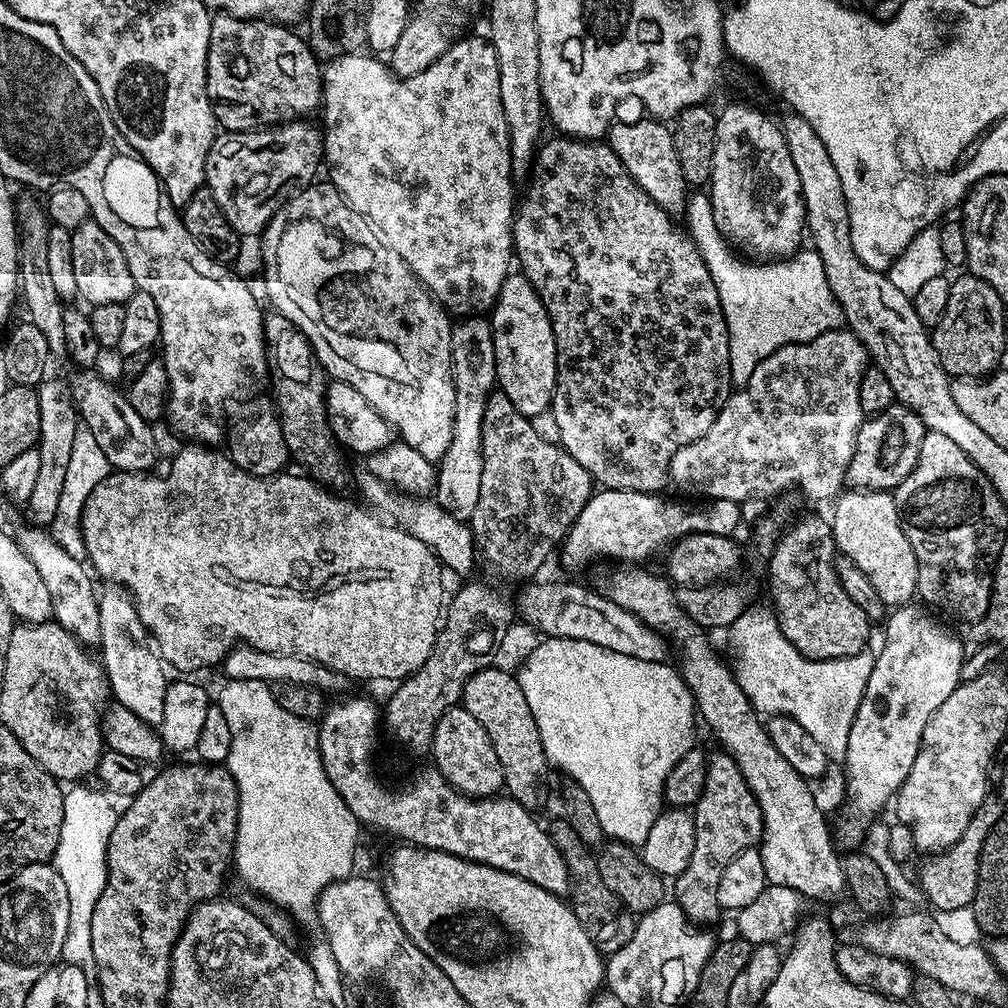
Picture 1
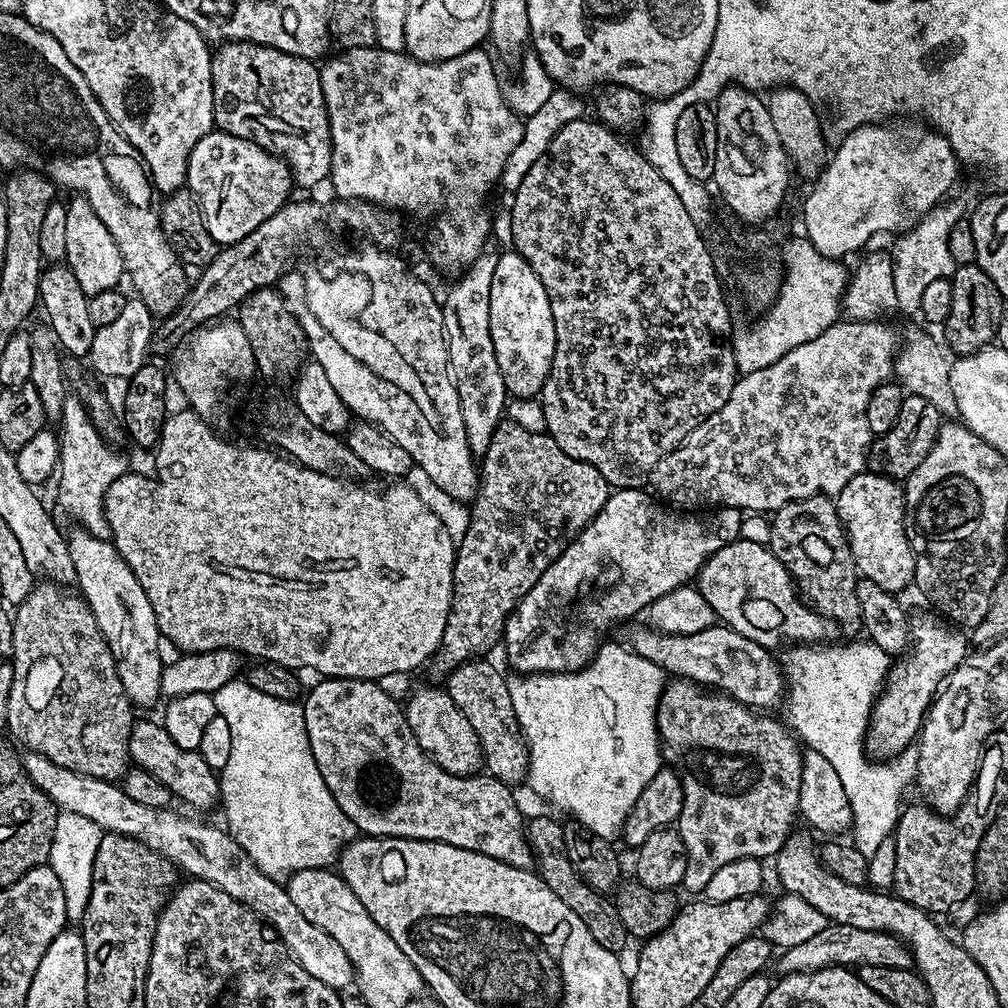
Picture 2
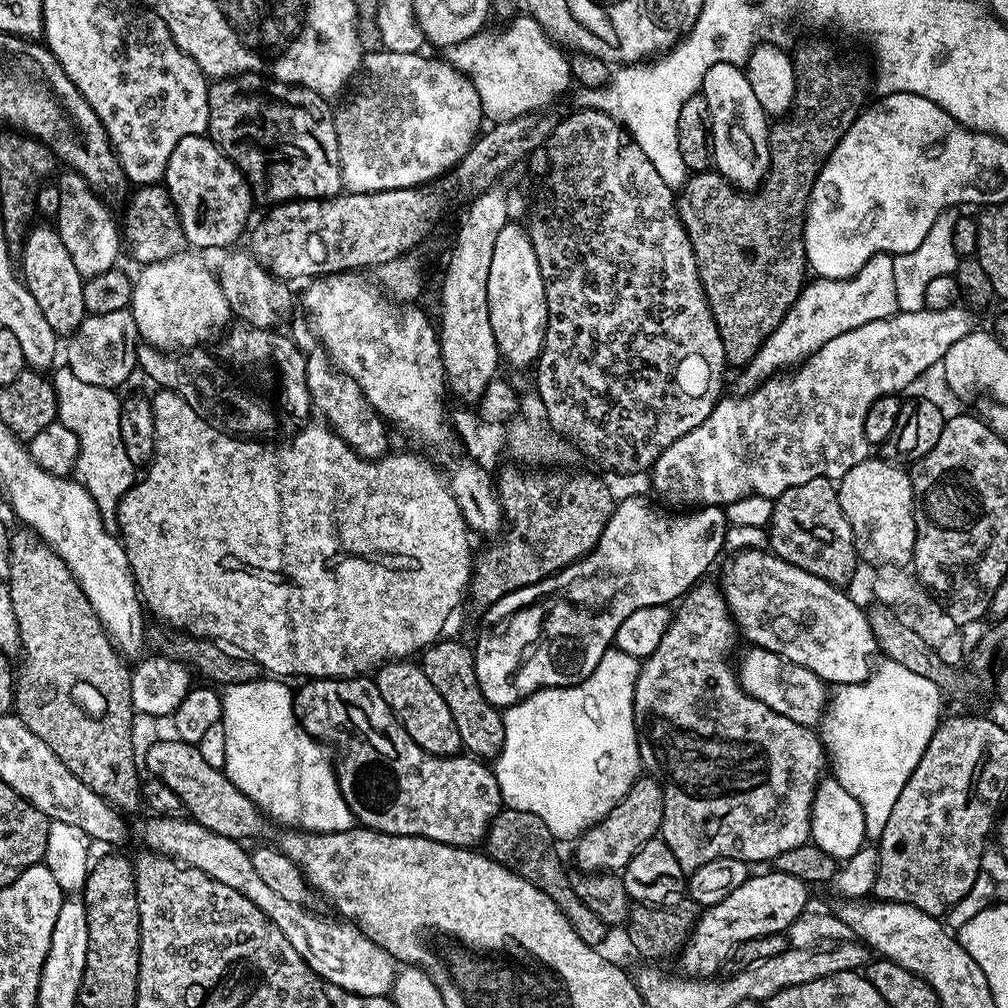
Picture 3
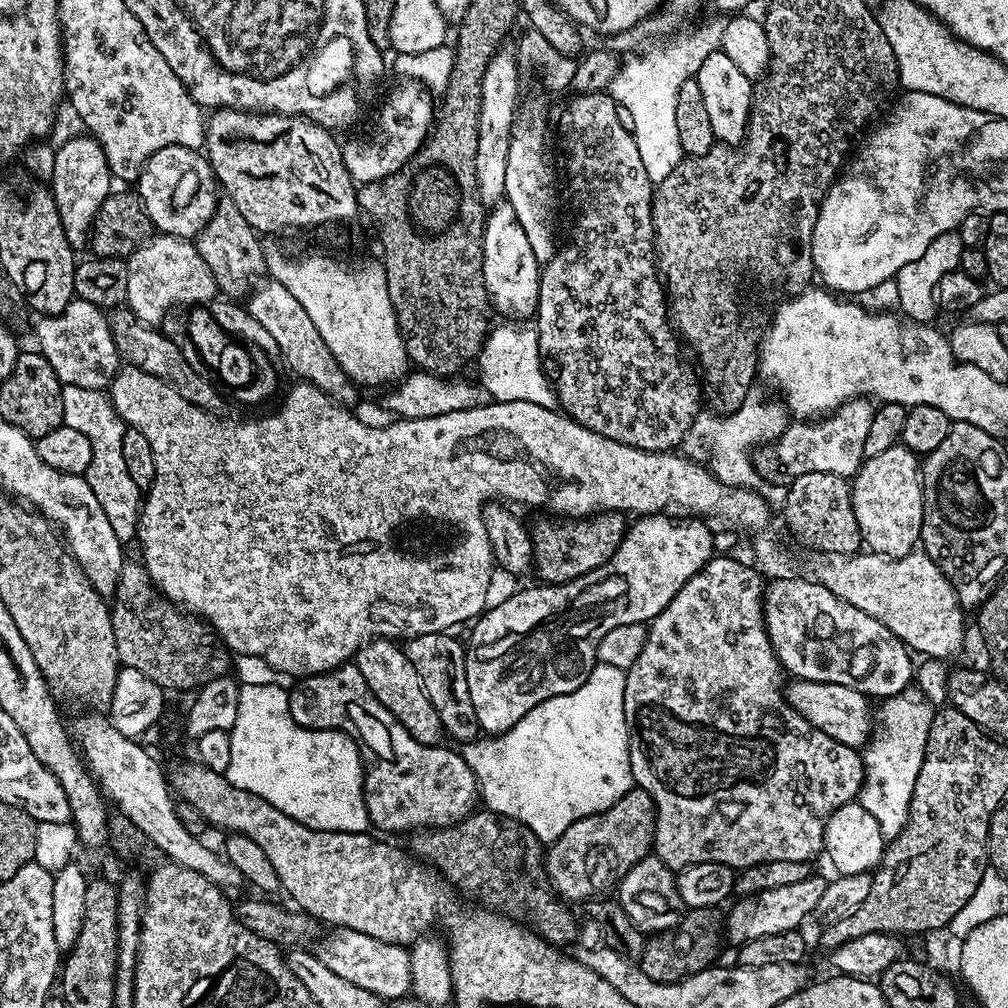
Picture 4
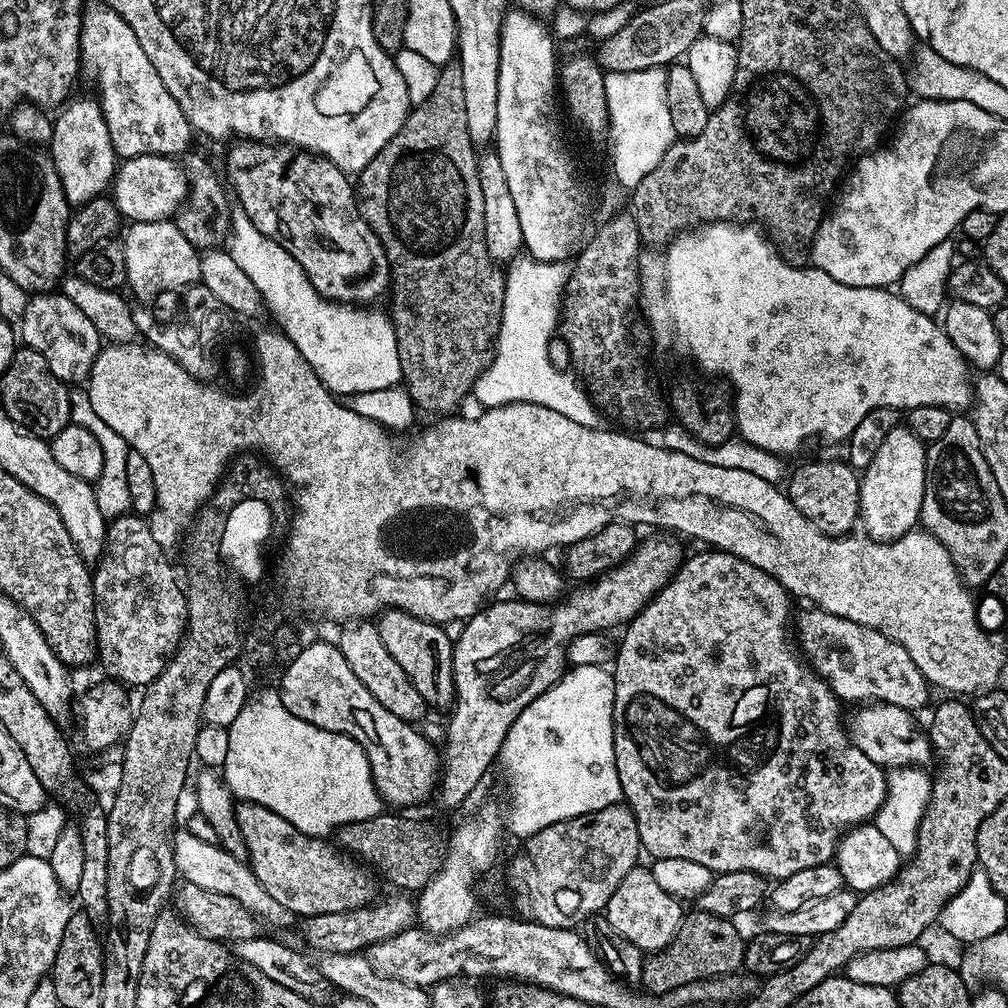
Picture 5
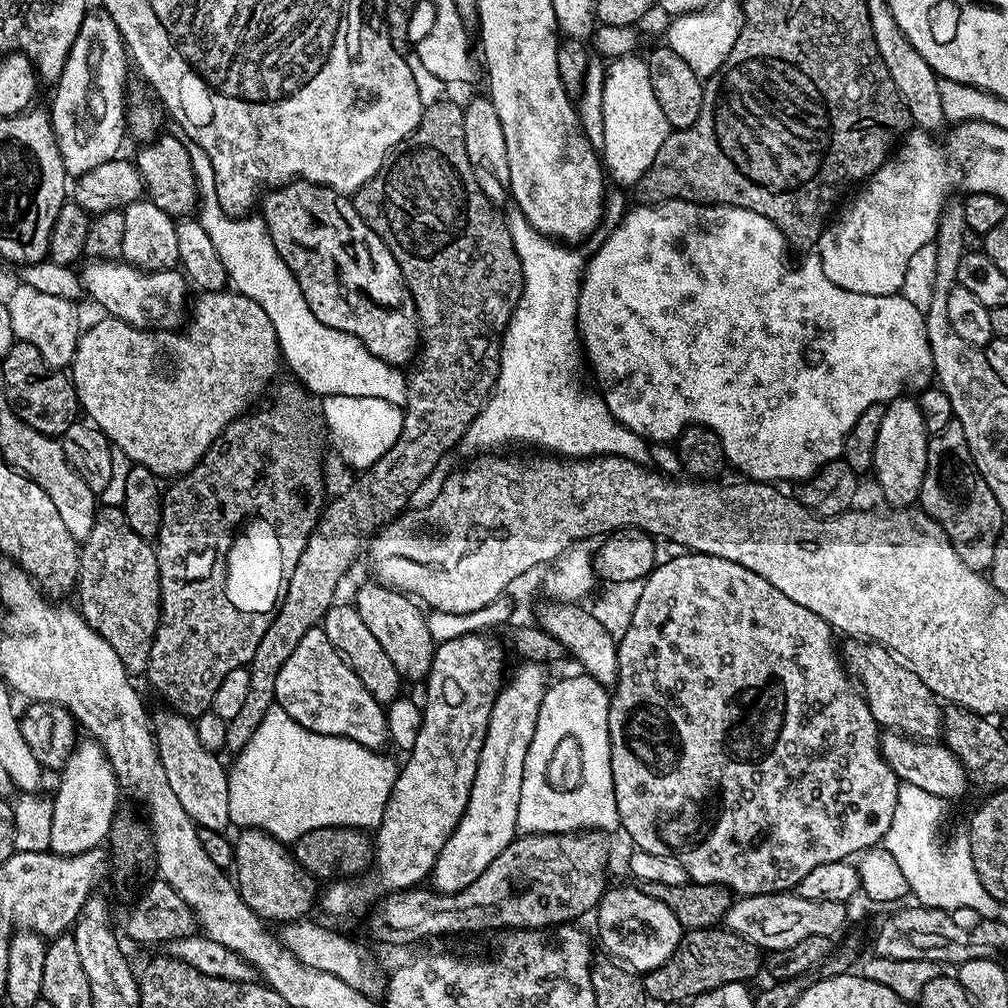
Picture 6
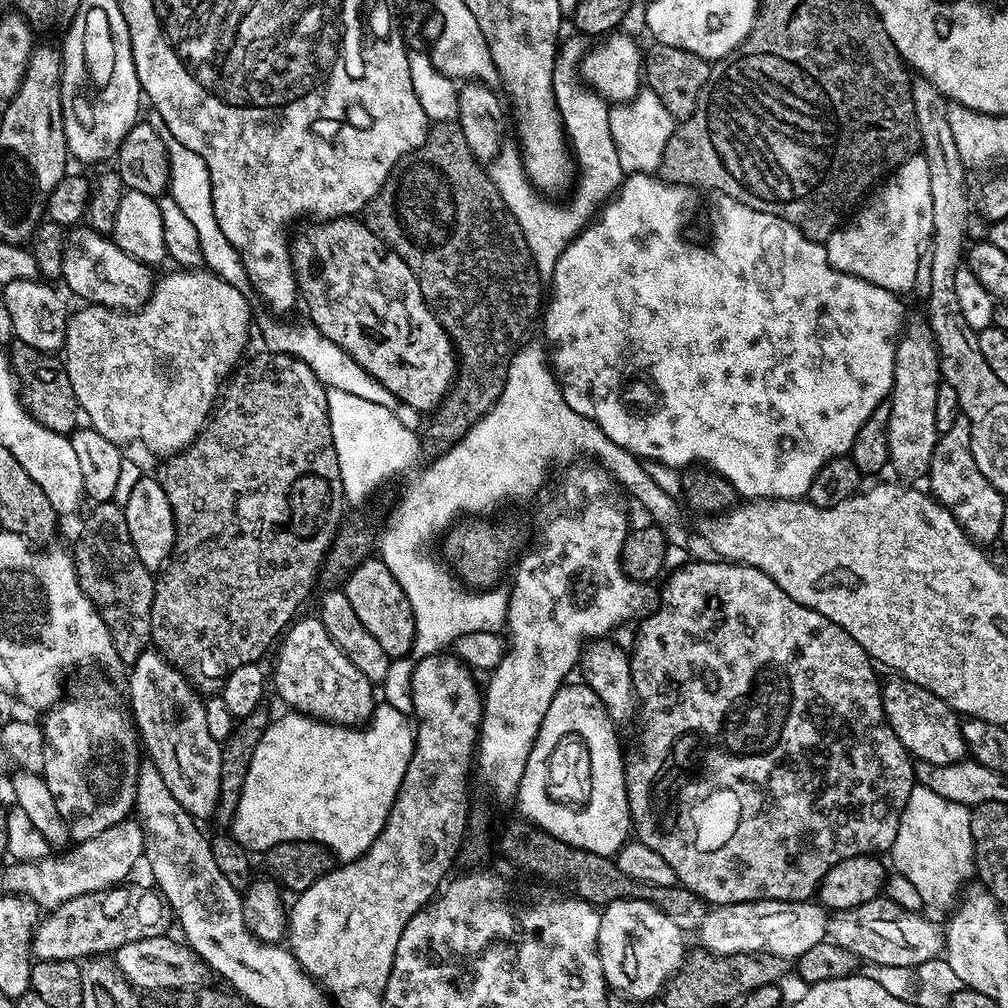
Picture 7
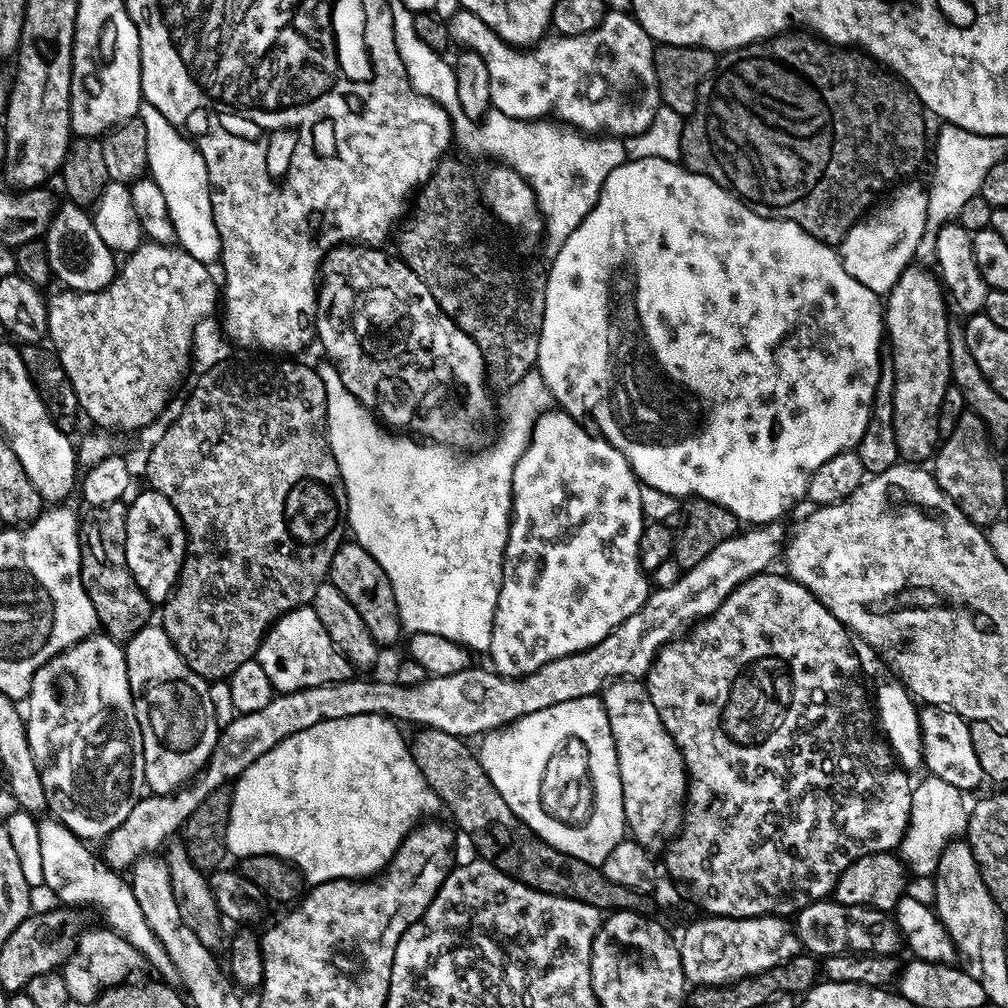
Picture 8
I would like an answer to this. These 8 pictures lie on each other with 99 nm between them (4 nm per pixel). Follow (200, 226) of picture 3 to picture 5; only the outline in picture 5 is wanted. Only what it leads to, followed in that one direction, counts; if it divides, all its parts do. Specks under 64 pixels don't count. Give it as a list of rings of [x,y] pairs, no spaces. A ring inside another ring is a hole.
[[[129,156],[117,167],[110,185],[110,199],[128,222],[154,222],[175,217],[187,198],[188,175],[170,156]]]

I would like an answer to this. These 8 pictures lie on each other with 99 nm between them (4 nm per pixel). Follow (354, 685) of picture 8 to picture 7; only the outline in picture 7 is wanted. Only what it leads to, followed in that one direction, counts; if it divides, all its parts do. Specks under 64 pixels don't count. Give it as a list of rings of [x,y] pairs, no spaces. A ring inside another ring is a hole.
[[[135,818],[120,820],[114,826],[102,830],[102,834],[94,834],[94,838],[86,838],[79,841],[68,856],[64,854],[49,854],[43,860],[30,860],[16,862],[12,869],[4,876],[5,889],[21,896],[28,896],[42,910],[51,910],[62,906],[64,902],[70,902],[70,898],[78,898],[78,894],[90,894],[91,892],[103,892],[113,886],[120,886],[124,880],[136,868],[136,863],[141,863],[144,856],[144,830],[141,821]]]

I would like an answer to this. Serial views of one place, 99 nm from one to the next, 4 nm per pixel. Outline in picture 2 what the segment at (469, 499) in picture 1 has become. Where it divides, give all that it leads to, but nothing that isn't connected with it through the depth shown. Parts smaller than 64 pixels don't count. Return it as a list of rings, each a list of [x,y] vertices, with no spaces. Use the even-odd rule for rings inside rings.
[[[485,250],[468,265],[466,271],[459,277],[460,280],[452,289],[448,292],[448,297],[443,297],[442,307],[444,309],[444,340],[448,344],[448,367],[452,374],[452,379],[458,390],[458,402],[460,403],[460,409],[462,410],[462,426],[466,426],[466,438],[468,439],[468,445],[472,451],[473,457],[483,457],[484,451],[490,446],[490,438],[494,438],[494,430],[500,424],[500,421],[505,419],[506,416],[506,401],[509,399],[510,393],[508,387],[504,385],[504,379],[502,378],[502,370],[498,370],[498,358],[494,354],[494,338],[490,338],[490,282],[494,278],[494,266],[496,265],[497,253],[491,250]]]

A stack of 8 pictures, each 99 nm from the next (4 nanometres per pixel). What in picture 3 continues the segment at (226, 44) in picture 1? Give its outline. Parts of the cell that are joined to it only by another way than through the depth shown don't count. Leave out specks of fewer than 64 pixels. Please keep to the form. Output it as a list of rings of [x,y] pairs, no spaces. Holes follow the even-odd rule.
[[[260,74],[215,81],[208,90],[207,135],[253,185],[264,184],[264,192],[272,202],[320,200],[338,196],[344,188],[344,179],[338,154],[336,118],[329,101],[308,88],[291,88],[279,82],[268,82],[264,88],[264,83],[265,77]]]

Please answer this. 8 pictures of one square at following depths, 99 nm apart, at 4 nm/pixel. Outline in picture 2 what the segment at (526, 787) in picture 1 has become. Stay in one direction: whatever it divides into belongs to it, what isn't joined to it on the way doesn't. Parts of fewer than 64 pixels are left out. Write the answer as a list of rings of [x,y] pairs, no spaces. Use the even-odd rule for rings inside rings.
[[[477,658],[459,664],[453,672],[446,677],[446,690],[450,698],[454,698],[454,706],[466,714],[470,726],[481,743],[483,767],[487,775],[493,776],[506,785],[516,786],[528,775],[528,744],[516,721],[514,702],[510,702],[508,680],[501,669],[492,666],[487,659]]]

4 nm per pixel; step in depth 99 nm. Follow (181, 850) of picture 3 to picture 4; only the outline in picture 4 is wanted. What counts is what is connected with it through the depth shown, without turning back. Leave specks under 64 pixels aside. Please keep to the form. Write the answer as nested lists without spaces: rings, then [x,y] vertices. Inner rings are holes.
[[[333,927],[329,932],[332,932],[329,936],[324,934],[319,937],[314,948],[316,957],[327,969],[334,970],[339,977],[346,978],[355,986],[372,991],[385,1002],[403,1000],[411,993],[411,951],[405,945],[382,942],[378,938],[370,938],[370,934],[362,934],[349,928]]]

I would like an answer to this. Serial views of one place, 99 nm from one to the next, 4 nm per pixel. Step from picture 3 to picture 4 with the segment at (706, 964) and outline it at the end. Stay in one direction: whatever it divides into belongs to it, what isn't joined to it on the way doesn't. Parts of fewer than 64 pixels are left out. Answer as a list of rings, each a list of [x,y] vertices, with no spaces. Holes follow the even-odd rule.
[[[819,874],[807,876],[802,882],[793,882],[791,886],[774,886],[752,896],[740,896],[733,906],[732,913],[726,916],[726,940],[735,946],[747,945],[754,938],[762,938],[766,934],[782,934],[794,932],[801,927],[800,923],[816,912],[818,901],[826,890],[828,880]]]

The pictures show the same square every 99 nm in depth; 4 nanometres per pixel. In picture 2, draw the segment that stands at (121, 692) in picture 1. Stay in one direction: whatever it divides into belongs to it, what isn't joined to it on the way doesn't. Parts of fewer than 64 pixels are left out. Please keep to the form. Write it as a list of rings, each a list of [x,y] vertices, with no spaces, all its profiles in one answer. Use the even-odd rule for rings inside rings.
[[[76,530],[73,536],[67,537],[67,541],[70,558],[74,558],[79,595],[90,606],[114,654],[118,678],[122,678],[129,700],[136,706],[154,703],[162,696],[160,679],[165,661],[160,660],[162,637],[154,618],[154,606],[150,606],[150,598],[146,598],[146,590],[142,590],[142,582],[138,582],[132,567],[120,557],[111,539],[100,540],[88,531]]]

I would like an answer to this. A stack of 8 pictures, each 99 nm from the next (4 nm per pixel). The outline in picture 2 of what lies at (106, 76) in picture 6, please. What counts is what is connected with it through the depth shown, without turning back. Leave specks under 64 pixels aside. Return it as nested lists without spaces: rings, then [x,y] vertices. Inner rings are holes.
[[[72,198],[67,201],[66,210],[66,254],[64,260],[66,266],[78,278],[78,286],[90,297],[94,294],[102,294],[102,290],[110,290],[117,287],[125,279],[124,259],[110,234],[106,230],[106,222],[94,214],[94,206],[83,198]]]

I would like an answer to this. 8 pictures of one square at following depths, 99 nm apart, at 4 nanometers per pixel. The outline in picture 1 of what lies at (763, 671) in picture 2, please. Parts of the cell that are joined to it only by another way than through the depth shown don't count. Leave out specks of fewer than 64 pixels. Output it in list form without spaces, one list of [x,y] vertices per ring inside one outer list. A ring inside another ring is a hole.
[[[531,581],[524,586],[526,588],[516,601],[516,608],[519,617],[541,635],[590,641],[596,646],[614,650],[615,653],[630,654],[630,658],[642,658],[648,662],[664,662],[669,659],[668,640],[604,593],[574,582],[538,581]]]

